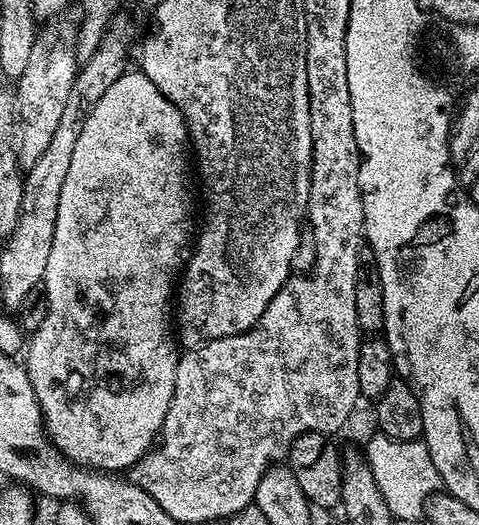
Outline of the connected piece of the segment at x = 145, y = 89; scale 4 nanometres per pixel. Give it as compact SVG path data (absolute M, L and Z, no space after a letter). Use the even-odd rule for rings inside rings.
M126 70L116 82L108 87L107 92L99 98L99 102L95 104L94 109L89 113L89 117L86 118L86 122L83 125L83 132L79 135L79 140L75 142L75 150L72 151L71 166L67 166L67 176L63 181L63 188L59 190L58 218L55 219L55 232L51 243L51 254L48 255L47 268L43 281L45 296L43 295L44 308L42 324L28 337L27 347L23 352L25 373L29 375L31 386L37 395L37 401L41 407L41 414L48 439L52 441L52 445L65 459L72 460L74 464L88 466L94 470L100 470L110 474L124 473L126 470L132 468L146 452L154 447L161 429L165 427L167 410L171 406L171 398L175 394L175 370L177 369L177 358L179 355L179 344L175 339L175 320L171 315L171 301L175 296L175 285L182 275L187 263L187 257L190 255L195 243L195 224L193 228L193 188L195 192L195 180L194 177L193 180L189 177L189 156L191 160L191 152L187 147L190 140L191 137L188 128L185 127L183 114L163 95L159 90L159 86L155 86L155 82L151 82L151 78L147 78L144 72L140 70L134 70L134 72L132 72L132 70Z

